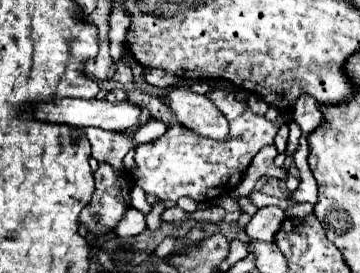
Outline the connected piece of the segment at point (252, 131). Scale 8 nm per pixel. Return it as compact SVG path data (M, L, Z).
M218 88L208 92L206 96L222 114L226 114L226 120L230 124L228 142L216 142L198 136L196 132L180 124L172 124L168 126L168 132L160 136L160 140L136 146L136 170L132 172L132 176L146 194L156 194L172 202L176 202L180 196L188 196L196 202L210 202L214 198L230 194L240 184L256 152L268 144L274 144L278 128L292 118L292 112L288 110L280 112L276 122L270 122L264 116L254 114L246 102L238 102L236 92Z

